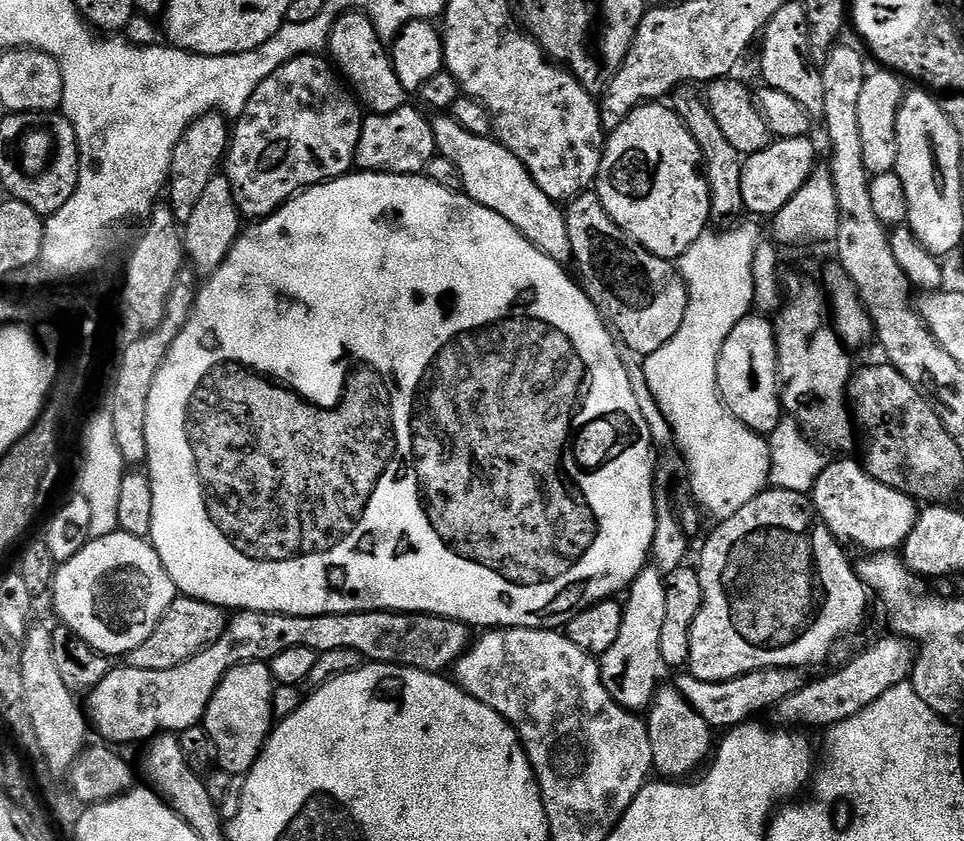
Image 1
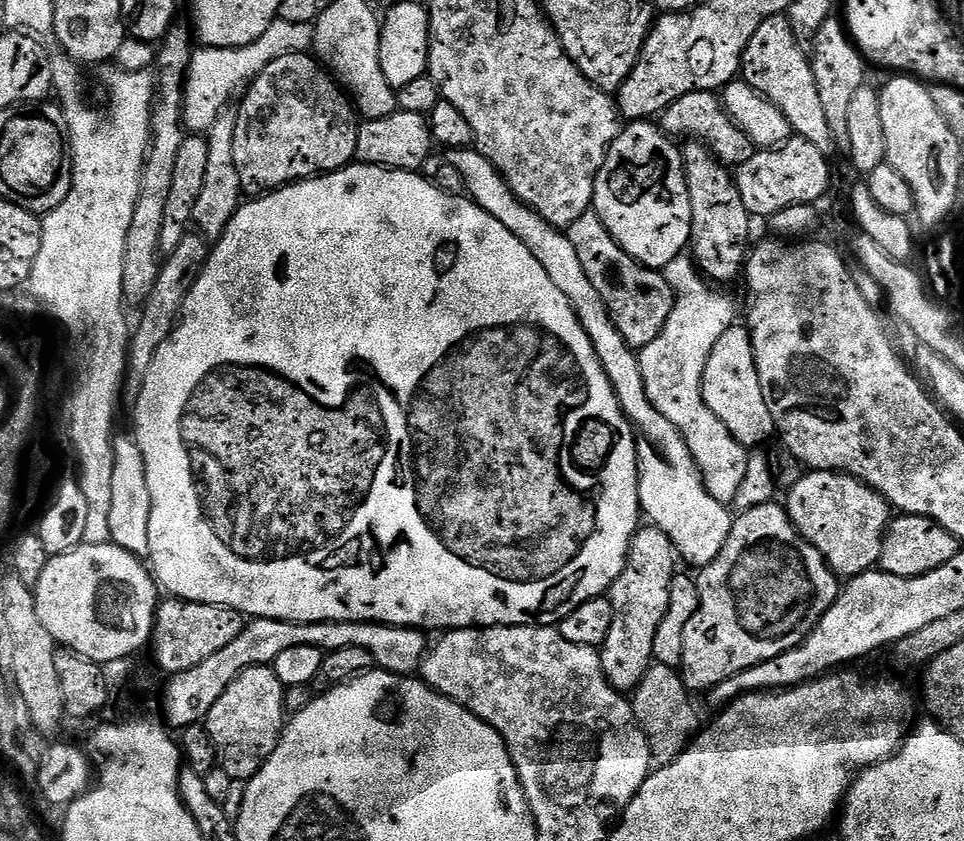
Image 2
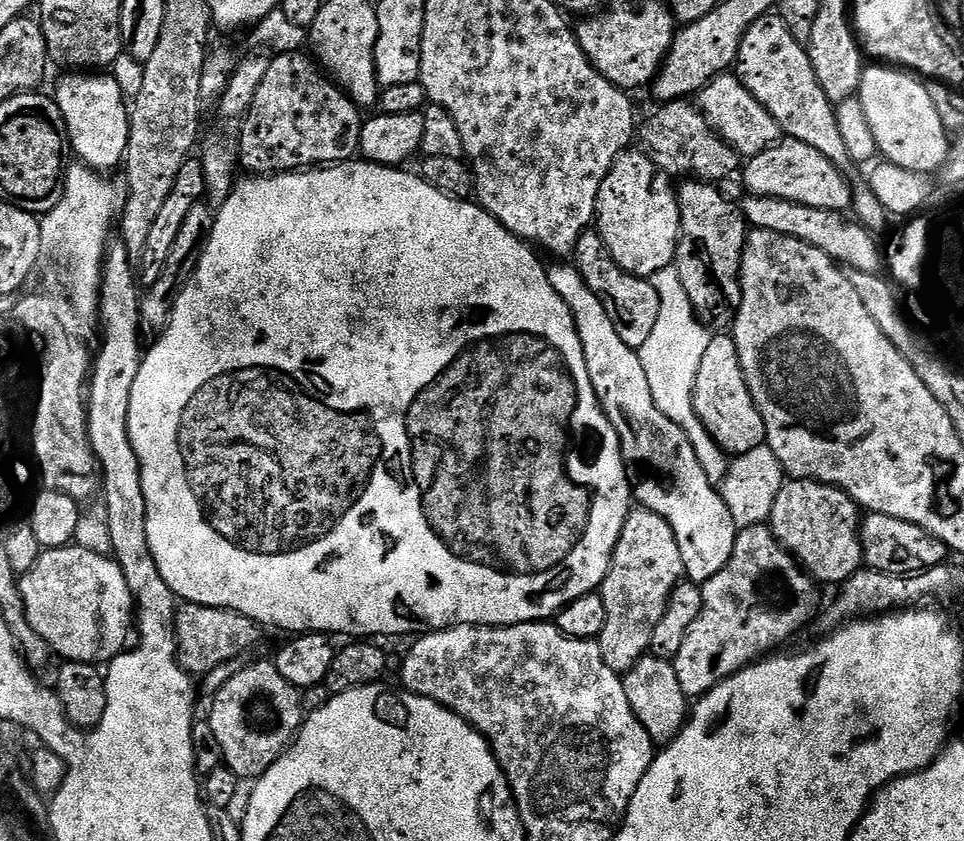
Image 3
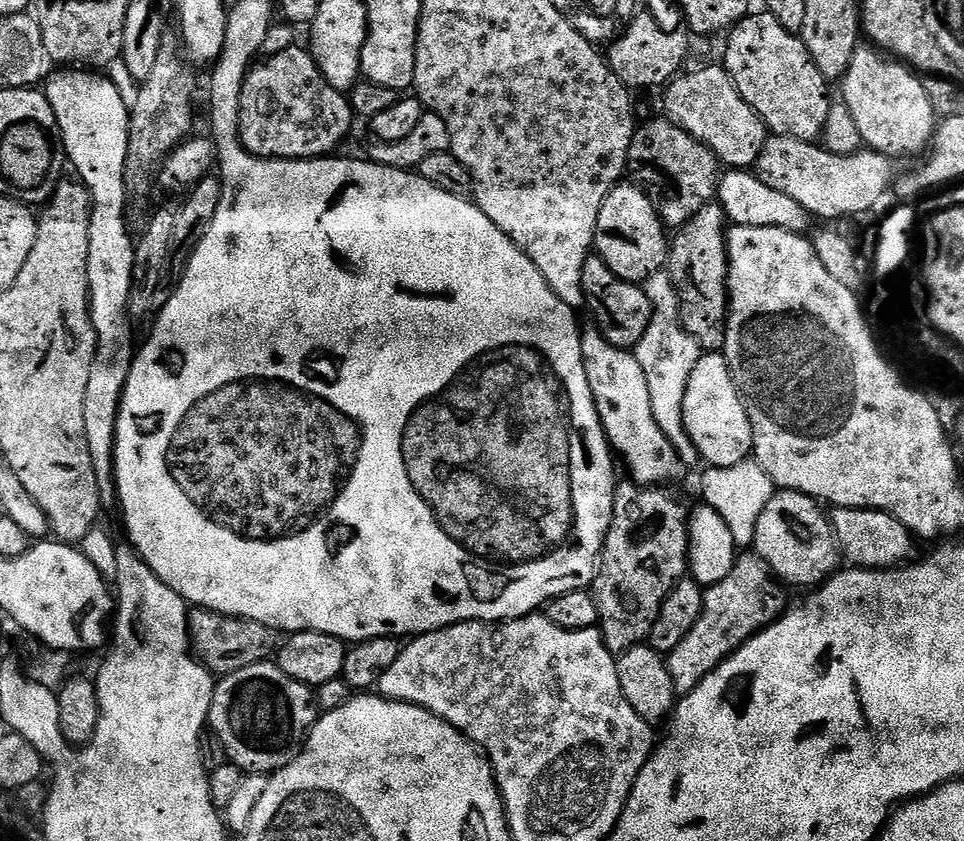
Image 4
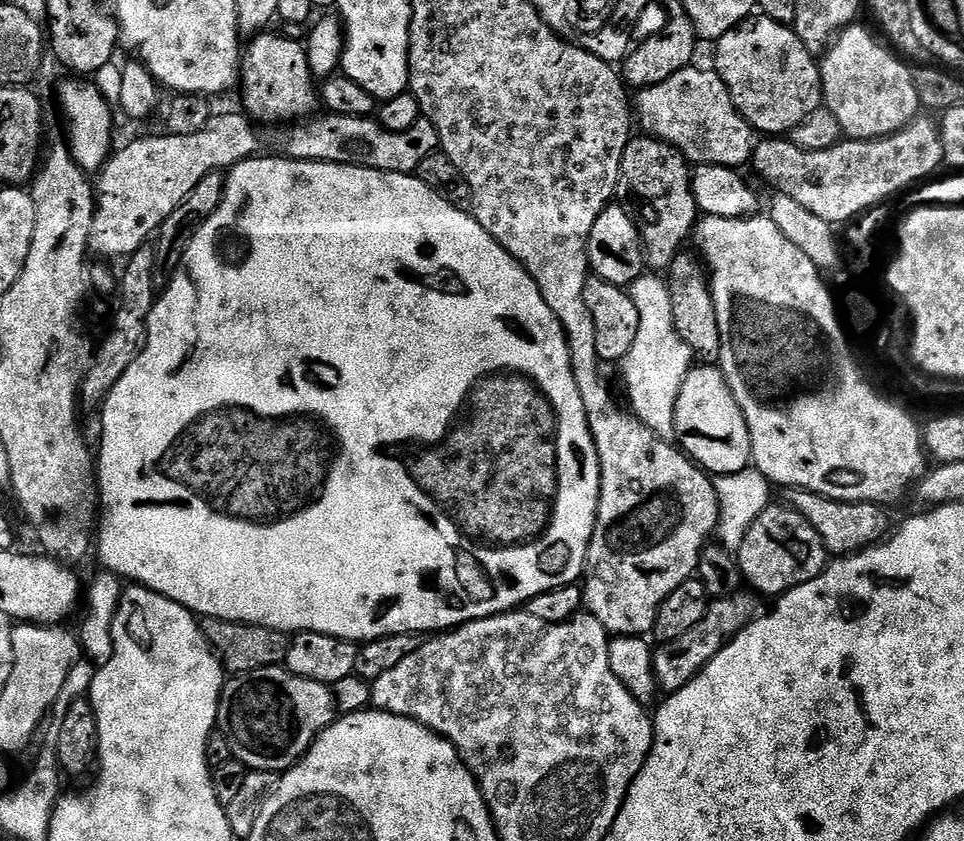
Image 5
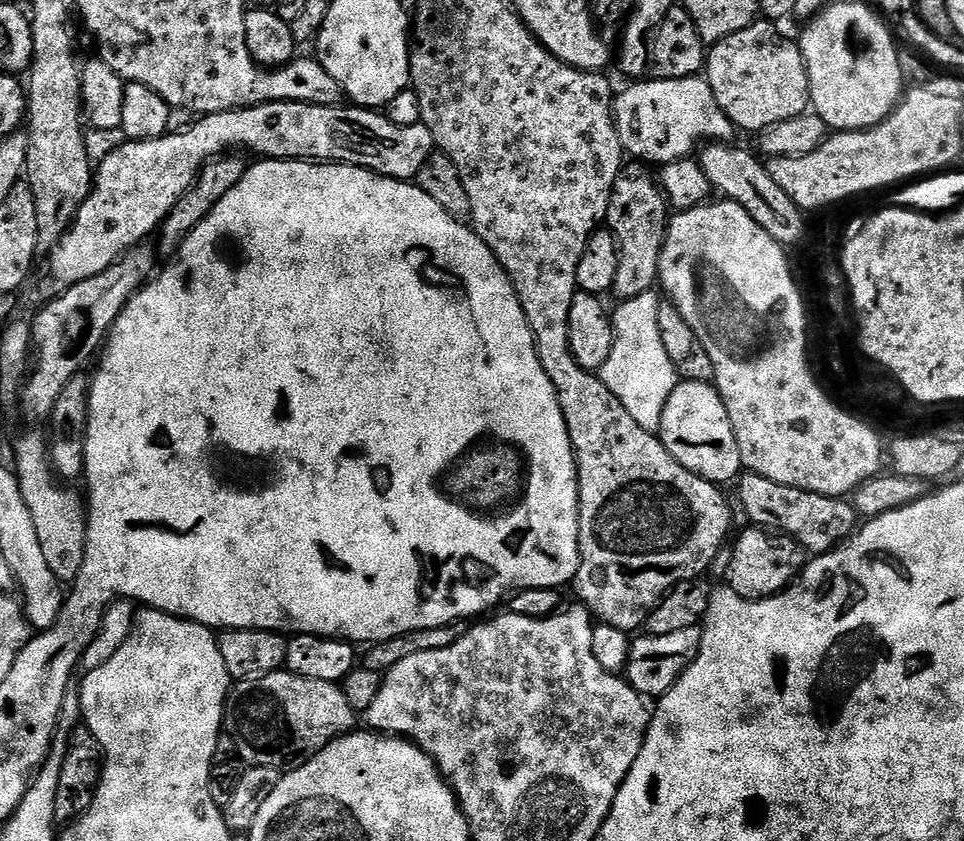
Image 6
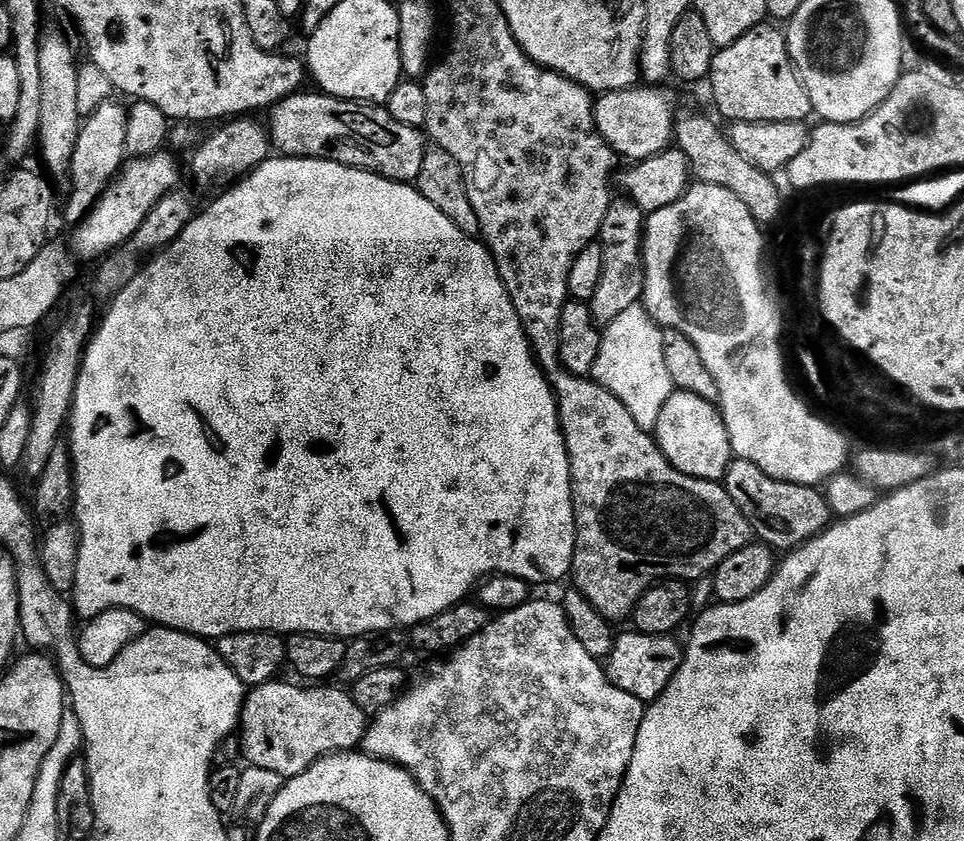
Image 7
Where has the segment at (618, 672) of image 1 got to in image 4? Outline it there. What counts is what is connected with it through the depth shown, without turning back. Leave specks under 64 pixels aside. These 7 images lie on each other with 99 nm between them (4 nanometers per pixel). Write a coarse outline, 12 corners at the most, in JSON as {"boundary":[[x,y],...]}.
{"boundary":[[621,483],[590,591],[613,654],[688,567],[689,509]]}

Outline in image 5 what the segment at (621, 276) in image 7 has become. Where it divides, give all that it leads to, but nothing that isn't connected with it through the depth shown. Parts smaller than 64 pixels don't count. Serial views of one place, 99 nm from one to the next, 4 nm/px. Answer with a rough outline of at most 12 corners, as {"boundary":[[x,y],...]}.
{"boundary":[[651,134],[622,154],[619,203],[644,263],[671,269],[698,209],[688,161]]}

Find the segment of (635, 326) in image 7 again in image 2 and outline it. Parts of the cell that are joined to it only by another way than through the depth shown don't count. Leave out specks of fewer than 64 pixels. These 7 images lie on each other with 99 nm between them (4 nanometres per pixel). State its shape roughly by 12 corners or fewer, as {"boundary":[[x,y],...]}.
{"boundary":[[691,255],[662,271],[676,301],[638,352],[646,394],[731,505],[750,452],[704,404],[730,297]]}

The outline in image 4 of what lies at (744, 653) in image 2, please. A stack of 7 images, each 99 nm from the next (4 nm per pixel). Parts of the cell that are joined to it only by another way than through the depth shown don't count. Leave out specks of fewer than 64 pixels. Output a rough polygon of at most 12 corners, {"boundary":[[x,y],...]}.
{"boundary":[[755,554],[707,585],[694,630],[666,656],[675,691],[786,608]]}

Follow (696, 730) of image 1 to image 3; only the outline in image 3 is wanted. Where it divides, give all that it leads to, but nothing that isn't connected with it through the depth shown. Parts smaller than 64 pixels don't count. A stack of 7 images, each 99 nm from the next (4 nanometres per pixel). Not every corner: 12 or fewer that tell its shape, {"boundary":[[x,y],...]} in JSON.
{"boundary":[[646,655],[623,675],[655,745],[680,733],[690,702],[671,661]]}

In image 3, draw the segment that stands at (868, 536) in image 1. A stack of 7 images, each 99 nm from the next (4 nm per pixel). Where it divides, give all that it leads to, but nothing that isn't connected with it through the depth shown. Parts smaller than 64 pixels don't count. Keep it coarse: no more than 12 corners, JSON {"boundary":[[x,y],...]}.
{"boundary":[[789,479],[770,527],[813,580],[861,571],[860,505]]}

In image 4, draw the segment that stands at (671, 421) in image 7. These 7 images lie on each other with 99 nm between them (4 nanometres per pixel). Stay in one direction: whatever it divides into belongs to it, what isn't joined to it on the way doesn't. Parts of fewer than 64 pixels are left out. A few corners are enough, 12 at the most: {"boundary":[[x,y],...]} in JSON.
{"boundary":[[719,351],[694,366],[682,402],[705,465],[753,455],[750,418]]}

